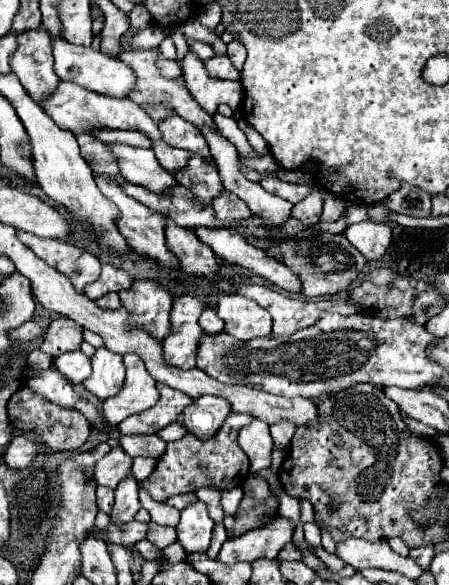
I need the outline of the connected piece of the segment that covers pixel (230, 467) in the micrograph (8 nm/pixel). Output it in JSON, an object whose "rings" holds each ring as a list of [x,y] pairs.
{"rings":[[[229,414],[221,430],[217,430],[217,434],[211,440],[199,440],[193,434],[187,434],[177,442],[169,442],[165,454],[157,462],[155,472],[143,482],[139,482],[139,486],[145,488],[149,496],[157,502],[165,502],[167,498],[177,494],[197,492],[199,488],[205,488],[205,486],[211,486],[217,490],[231,490],[235,486],[241,486],[249,474],[249,460],[237,444],[237,434],[251,420],[253,420],[251,416]]]}

